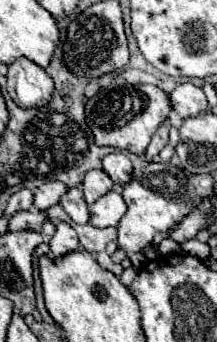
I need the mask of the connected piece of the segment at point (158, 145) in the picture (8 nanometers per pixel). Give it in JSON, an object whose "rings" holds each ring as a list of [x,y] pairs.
{"rings":[[[169,120],[157,130],[157,134],[153,136],[153,140],[151,140],[151,144],[149,144],[149,148],[147,148],[147,152],[145,152],[145,158],[147,158],[147,162],[153,162],[155,160],[155,156],[167,146],[167,142],[169,142],[169,134],[167,134],[167,130],[169,130]]]}

